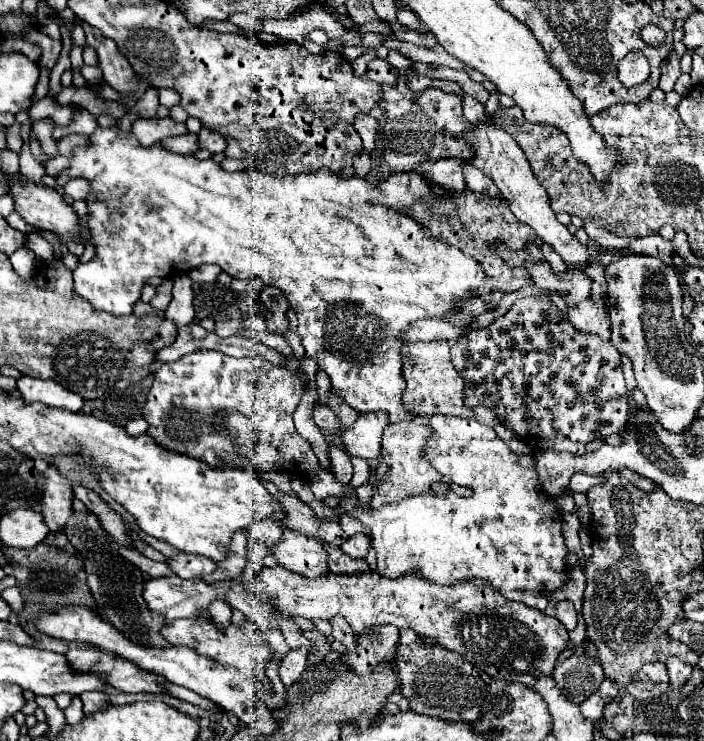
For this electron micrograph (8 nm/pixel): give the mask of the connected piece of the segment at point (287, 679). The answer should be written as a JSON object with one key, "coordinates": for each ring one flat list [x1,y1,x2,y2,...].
{"coordinates":[[298,647,298,649,290,649,284,659,280,661,280,679,282,683,288,687,292,683,296,683,302,675,302,671,306,669,308,665,308,659,306,659,306,647]]}

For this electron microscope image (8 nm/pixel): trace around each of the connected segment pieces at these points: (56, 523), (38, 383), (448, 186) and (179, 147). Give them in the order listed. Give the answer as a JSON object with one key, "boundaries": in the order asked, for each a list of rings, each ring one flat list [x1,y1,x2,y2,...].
{"boundaries":[[[54,467,48,469,44,475,44,519,50,529,62,529,66,519,72,513,72,485,68,485,68,479,62,477]],[[20,377,18,391,22,393,22,399,26,401,40,401,48,407,58,407,66,411,80,411,84,405,84,399,78,393,64,389,52,379]],[[440,159,440,161,430,161,424,165,424,177,436,181,442,185,446,191,464,191,466,181,462,173,462,161,460,159]],[[186,133,186,135,180,135,180,137,168,137,168,139,162,139,160,143,174,153,198,151,198,135,196,133]]]}

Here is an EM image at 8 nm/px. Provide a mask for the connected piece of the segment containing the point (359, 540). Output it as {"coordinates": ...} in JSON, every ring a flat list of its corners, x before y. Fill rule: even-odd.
{"coordinates":[[358,533,358,535,350,537,350,539,346,539,346,541,340,545,340,549,342,549,346,555,354,557,354,559,364,559,364,557,368,555,368,549,370,549,370,539,368,539,364,533]]}

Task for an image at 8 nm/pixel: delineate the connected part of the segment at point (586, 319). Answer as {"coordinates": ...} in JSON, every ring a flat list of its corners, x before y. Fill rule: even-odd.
{"coordinates":[[582,301,578,305,566,305,570,321,584,333,596,333,600,339,610,339,610,315,604,303]]}

